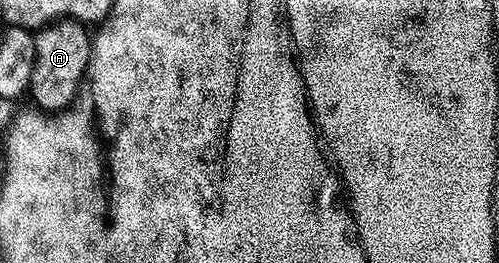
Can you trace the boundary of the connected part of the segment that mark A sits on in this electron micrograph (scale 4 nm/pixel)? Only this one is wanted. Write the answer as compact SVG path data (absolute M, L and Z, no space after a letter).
M72 20L54 22L42 27L35 34L35 68L31 72L31 80L27 91L28 97L33 97L32 105L42 112L64 112L77 99L83 83L89 72L89 57L91 56L91 34L84 25Z

